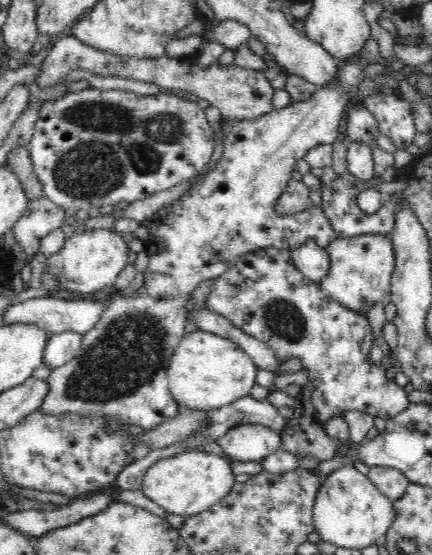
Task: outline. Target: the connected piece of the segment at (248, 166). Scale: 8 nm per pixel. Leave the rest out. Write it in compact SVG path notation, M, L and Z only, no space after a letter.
M356 55L351 56L348 59L342 60L339 62L339 67L337 68L337 77L335 81L324 85L323 87L318 88L318 90L310 97L308 100L298 101L292 103L286 108L273 108L268 112L268 114L262 114L262 116L256 116L254 120L232 120L231 118L223 118L222 126L225 127L227 135L223 144L223 153L221 158L217 161L215 168L207 173L202 181L194 186L191 186L185 194L174 200L172 204L160 208L152 218L150 218L150 236L146 242L143 242L145 245L146 252L149 255L150 265L144 271L144 283L140 289L135 292L135 295L130 297L124 297L119 292L114 293L107 302L106 308L102 313L102 318L100 322L83 335L81 348L76 354L75 358L72 359L69 363L66 363L60 368L53 369L47 378L48 383L48 394L42 402L42 406L38 408L38 411L46 414L58 415L58 417L63 417L66 413L86 415L86 417L106 417L106 421L116 421L116 423L124 423L128 425L136 424L136 427L142 427L144 430L156 428L156 426L168 422L171 418L174 418L178 412L178 403L174 397L168 396L166 394L166 376L167 370L172 360L175 348L178 346L178 343L185 336L185 326L187 325L188 315L188 306L190 306L190 298L192 298L193 290L196 290L196 287L200 282L204 280L210 280L211 278L217 279L221 274L224 274L226 270L231 269L242 256L246 256L250 252L259 250L259 249L268 249L273 247L276 249L285 249L290 250L291 252L303 246L308 241L314 241L316 245L321 248L326 249L332 242L337 239L337 234L332 229L332 225L328 221L328 218L323 213L323 210L319 205L314 205L312 209L306 210L304 213L292 214L292 216L281 216L276 213L275 205L278 201L278 198L286 190L288 182L292 179L292 172L296 170L296 163L299 160L304 158L304 155L309 152L310 149L313 149L315 146L334 142L334 139L338 136L340 127L340 120L344 116L346 106L348 102L357 96L360 96L362 86L362 80L364 80L364 68L368 66L369 63L363 59L358 59Z

